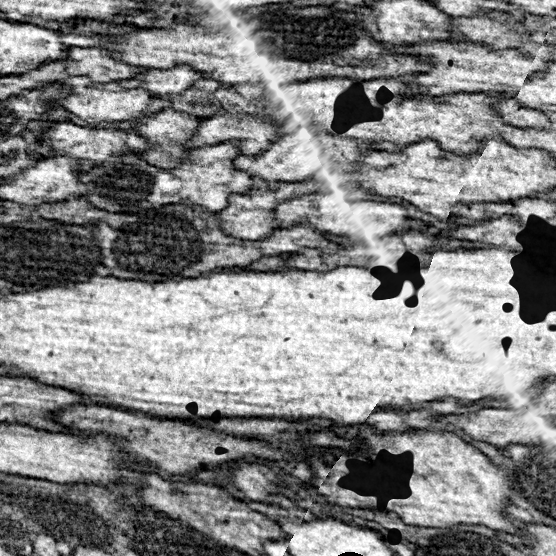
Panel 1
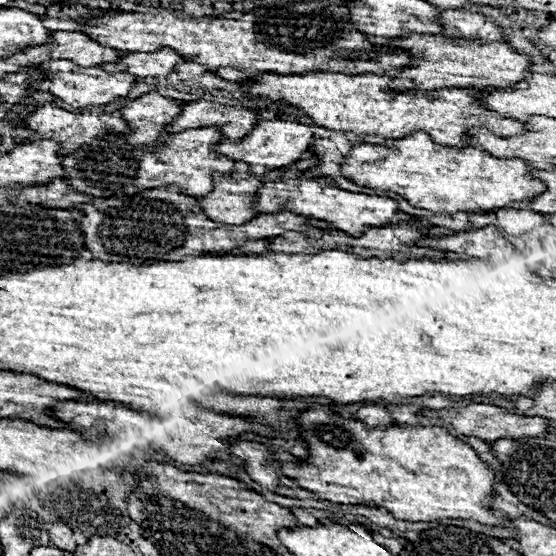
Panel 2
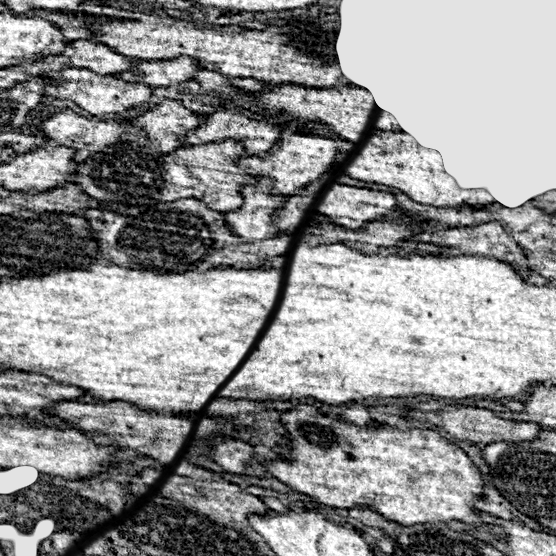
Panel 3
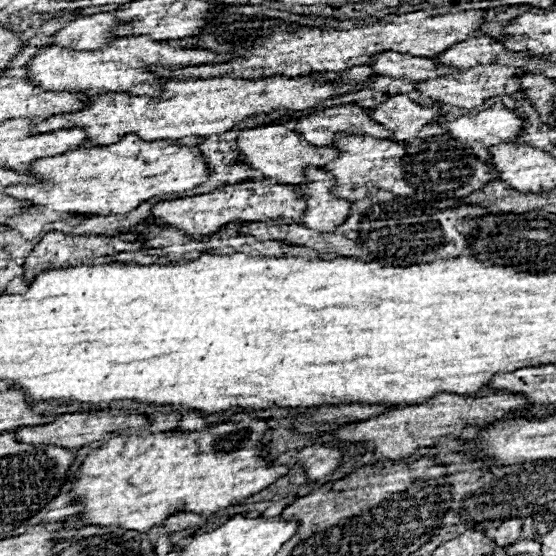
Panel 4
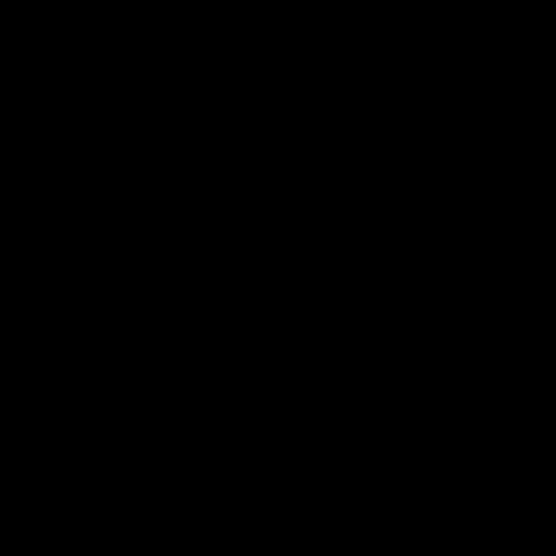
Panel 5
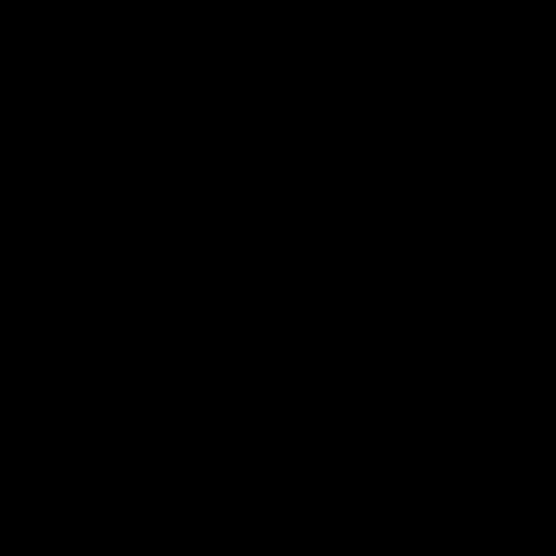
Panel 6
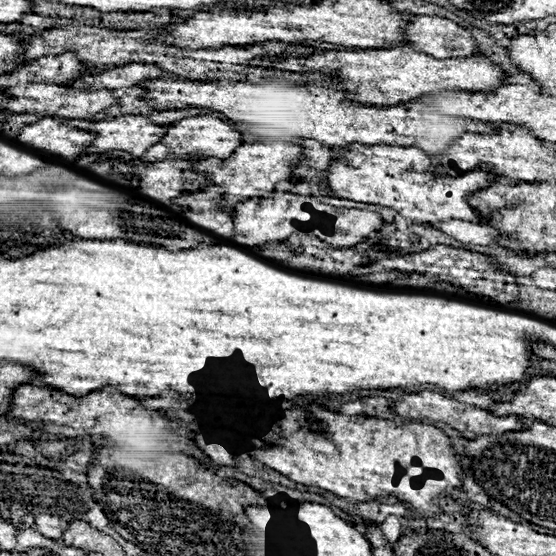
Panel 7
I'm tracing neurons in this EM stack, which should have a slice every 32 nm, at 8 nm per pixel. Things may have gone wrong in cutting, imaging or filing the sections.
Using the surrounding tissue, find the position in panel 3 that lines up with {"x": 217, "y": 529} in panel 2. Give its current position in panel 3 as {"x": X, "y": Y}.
{"x": 189, "y": 517}

